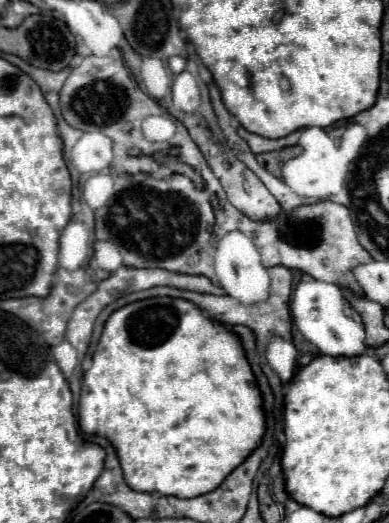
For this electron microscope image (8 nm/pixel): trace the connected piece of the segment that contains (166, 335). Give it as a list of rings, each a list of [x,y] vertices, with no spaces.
[[[156,297],[146,301],[130,303],[118,311],[114,311],[100,335],[98,347],[92,357],[92,367],[84,373],[82,379],[82,395],[78,403],[78,425],[88,435],[106,437],[112,447],[116,449],[116,455],[120,459],[126,483],[134,491],[144,493],[158,493],[158,495],[174,495],[174,497],[198,497],[198,493],[210,493],[210,489],[216,489],[222,483],[222,477],[234,469],[234,465],[240,465],[262,441],[264,435],[264,413],[262,413],[262,399],[260,391],[254,383],[252,369],[246,361],[244,349],[240,339],[224,329],[220,323],[210,321],[196,305],[184,299],[170,299],[170,297]]]

